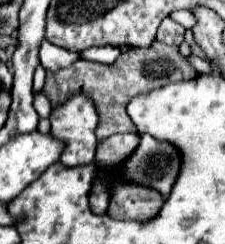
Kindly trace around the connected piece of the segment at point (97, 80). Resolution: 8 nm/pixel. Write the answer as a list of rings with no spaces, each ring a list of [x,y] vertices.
[[[156,40],[150,48],[130,48],[128,52],[122,52],[120,58],[112,66],[104,66],[104,64],[96,64],[96,62],[88,62],[80,58],[70,68],[60,70],[58,74],[48,72],[44,94],[52,102],[52,108],[68,102],[68,96],[72,96],[74,92],[82,92],[90,96],[94,100],[94,106],[100,118],[96,136],[104,140],[116,132],[136,132],[134,122],[126,114],[126,104],[134,96],[148,94],[154,88],[166,86],[170,82],[194,78],[194,76],[196,76],[196,70],[186,62],[184,56],[178,54],[176,46],[168,46]]]

